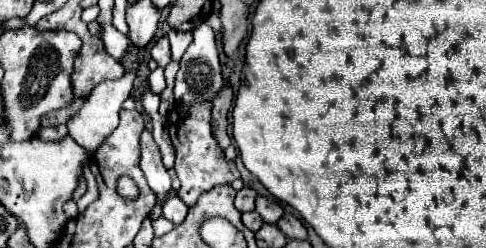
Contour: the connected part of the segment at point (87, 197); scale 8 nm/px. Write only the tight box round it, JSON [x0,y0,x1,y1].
[77,159,99,214]

